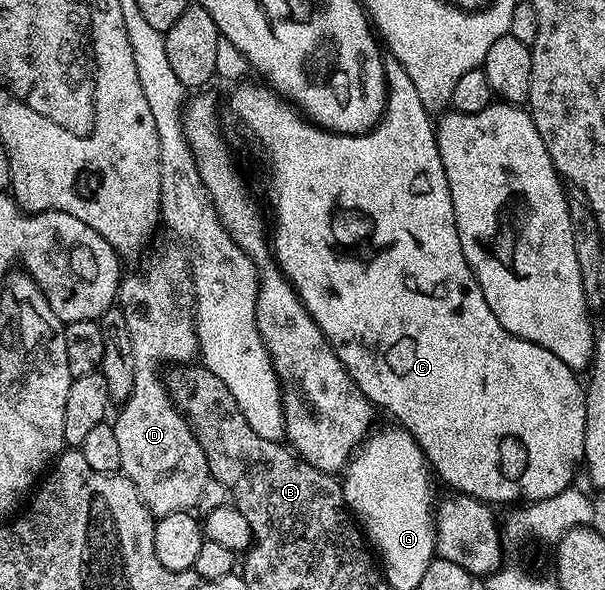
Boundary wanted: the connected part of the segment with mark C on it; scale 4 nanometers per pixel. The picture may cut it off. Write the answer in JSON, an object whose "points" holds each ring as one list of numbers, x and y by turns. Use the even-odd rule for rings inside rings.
{"points":[[391,55,383,56,382,66,384,67,384,75,386,76,386,109,382,113,382,117,373,129,366,133,332,133,325,129,318,128,313,121,307,121,301,113,298,112,295,106,289,101,278,96,269,85,258,83,259,85,246,85,247,83,238,83,233,86,234,94,230,97,230,113,238,120,238,125,262,148,262,153,266,156,266,165,270,168,270,205,274,208,274,221,272,217,272,256,278,263,278,268,285,273,290,284,293,285,298,292,299,299,304,303,304,307,308,311,308,315,312,315,314,322,320,327,322,334,326,336,326,343,333,349,336,356,340,359,340,363,344,363,344,367,348,371,348,375,353,381,358,384,360,391,364,391,364,395,372,402,379,410,387,409,392,416,395,417,397,424,401,428,407,429,412,435,412,439,416,439,416,443,422,448,422,453,426,457,427,463,431,470,436,474,437,480,443,481,446,485,451,485,455,494,466,494,469,497,474,497,478,501,485,503,495,503,494,501,518,501,514,503,529,503,531,501,539,501,540,499,548,499,552,495,556,495,560,491,571,488,574,477,574,472,579,472,580,466,583,464,582,456,584,455,584,411,586,410,586,394,584,392,583,382,577,381,575,370,569,369,563,361,556,359,556,355,552,355,552,351,548,351,544,347,540,347,536,343,532,343,528,339,520,339,516,335,512,335,500,323,500,319,496,319,496,315,492,315,492,307,488,307,488,299,484,299,484,291,480,291,480,283,476,279,476,275,472,271,472,267,468,263,468,259,464,259,464,251,460,247,460,235,456,227,456,215,452,207,452,195,448,191,448,179,444,175,444,163,440,163,440,151,438,150,438,138,436,136,436,125,432,120,432,113,426,109,423,100,420,99,419,92,416,91,415,84,412,83,411,76,404,67,400,65,396,58]]}

